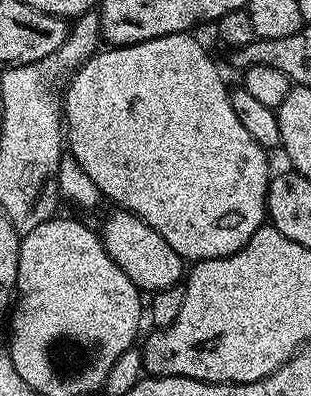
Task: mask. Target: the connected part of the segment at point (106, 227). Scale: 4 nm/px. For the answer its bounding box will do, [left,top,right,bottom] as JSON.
[100,208,184,292]

